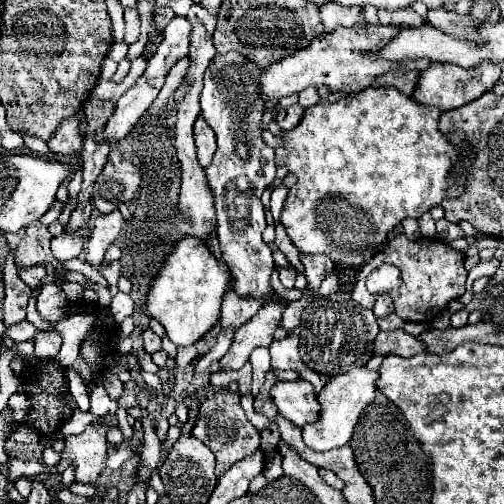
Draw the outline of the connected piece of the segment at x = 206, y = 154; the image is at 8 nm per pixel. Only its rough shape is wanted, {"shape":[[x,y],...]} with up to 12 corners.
{"shape":[[194,122],[198,162],[206,168],[216,152],[216,134],[204,122]]}

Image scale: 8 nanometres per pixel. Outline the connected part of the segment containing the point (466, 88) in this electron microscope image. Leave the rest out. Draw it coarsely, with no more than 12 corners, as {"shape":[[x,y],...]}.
{"shape":[[432,62],[412,98],[456,110],[500,78],[500,66]]}

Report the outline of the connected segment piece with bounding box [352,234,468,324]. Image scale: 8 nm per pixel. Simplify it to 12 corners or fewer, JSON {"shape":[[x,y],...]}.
{"shape":[[396,236],[364,264],[352,298],[374,308],[366,278],[384,262],[406,322],[430,322],[466,292],[466,254],[438,240]]}

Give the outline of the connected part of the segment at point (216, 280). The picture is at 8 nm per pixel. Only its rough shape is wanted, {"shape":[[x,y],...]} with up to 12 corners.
{"shape":[[188,236],[152,282],[146,312],[176,346],[220,322],[232,274]]}

